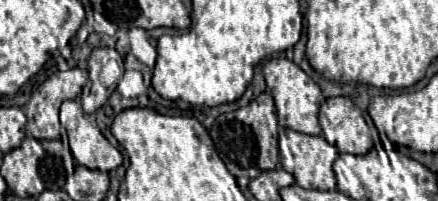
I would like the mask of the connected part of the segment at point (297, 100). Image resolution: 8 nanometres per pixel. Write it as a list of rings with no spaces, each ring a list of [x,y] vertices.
[[[284,57],[270,59],[264,65],[264,79],[266,90],[274,95],[276,115],[284,127],[306,133],[306,135],[322,133],[322,127],[318,123],[318,109],[320,109],[320,101],[322,101],[320,87],[294,61],[284,59]]]

